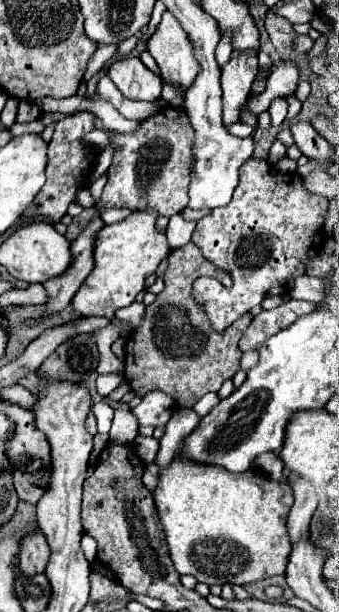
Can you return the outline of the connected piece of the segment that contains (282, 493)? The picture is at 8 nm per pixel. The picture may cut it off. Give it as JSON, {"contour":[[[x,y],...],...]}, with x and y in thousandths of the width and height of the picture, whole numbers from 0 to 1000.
{"contour":[[[510,752],[487,768],[475,768],[451,814],[493,873],[504,915],[528,938],[540,938],[540,931],[569,931],[581,938],[563,941],[575,941],[587,951],[611,958],[735,958],[776,944],[799,944],[841,935],[858,902],[847,843],[864,827],[864,804],[853,791],[811,788],[794,778],[776,781],[752,765],[729,768],[723,775],[681,775],[640,761],[546,758],[534,752]]]}

